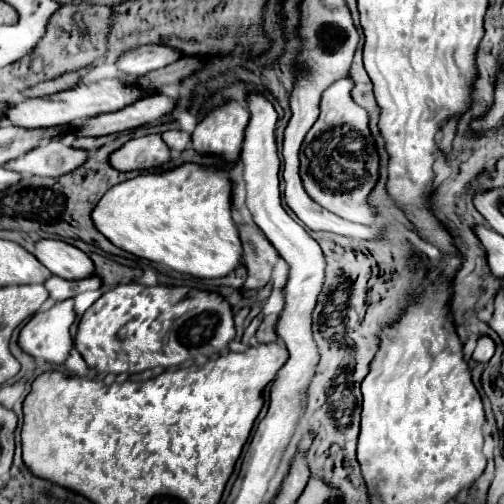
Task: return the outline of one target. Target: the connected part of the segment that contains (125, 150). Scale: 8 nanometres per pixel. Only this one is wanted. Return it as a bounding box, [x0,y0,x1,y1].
[110,134,170,172]

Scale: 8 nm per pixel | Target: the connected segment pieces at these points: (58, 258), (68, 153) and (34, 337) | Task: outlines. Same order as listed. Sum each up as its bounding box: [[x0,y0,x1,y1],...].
[[32,240,94,280],[10,140,88,176],[18,300,74,364]]

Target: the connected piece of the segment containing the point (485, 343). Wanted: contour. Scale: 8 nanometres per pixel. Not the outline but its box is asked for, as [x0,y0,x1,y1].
[472,336,496,364]

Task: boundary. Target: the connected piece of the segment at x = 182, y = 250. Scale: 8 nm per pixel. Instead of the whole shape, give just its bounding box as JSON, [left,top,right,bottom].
[92,164,242,278]

